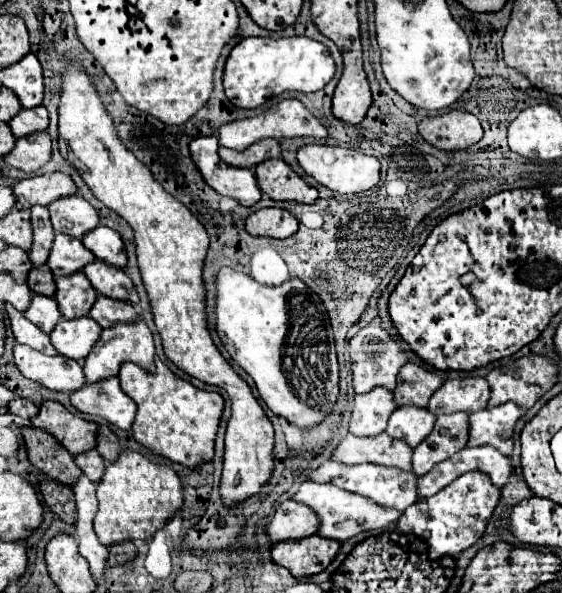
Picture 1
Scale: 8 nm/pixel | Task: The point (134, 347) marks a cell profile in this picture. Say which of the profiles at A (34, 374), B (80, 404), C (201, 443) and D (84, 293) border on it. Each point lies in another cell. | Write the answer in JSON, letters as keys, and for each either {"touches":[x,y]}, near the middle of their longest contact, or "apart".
{"A":{"touches":[83,373]},"B":{"touches":[102,378]},"C":{"touches":[139,365]},"D":"apart"}

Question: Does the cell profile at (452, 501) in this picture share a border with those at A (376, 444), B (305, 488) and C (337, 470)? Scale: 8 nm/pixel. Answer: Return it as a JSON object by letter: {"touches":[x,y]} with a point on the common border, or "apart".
{"A":"apart","B":{"touches":[397,518]},"C":{"touches":[410,505]}}

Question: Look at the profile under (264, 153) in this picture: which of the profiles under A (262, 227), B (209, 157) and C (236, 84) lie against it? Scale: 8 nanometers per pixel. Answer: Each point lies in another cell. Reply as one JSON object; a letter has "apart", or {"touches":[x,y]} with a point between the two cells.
{"A":"apart","B":{"touches":[230,164]},"C":"apart"}

